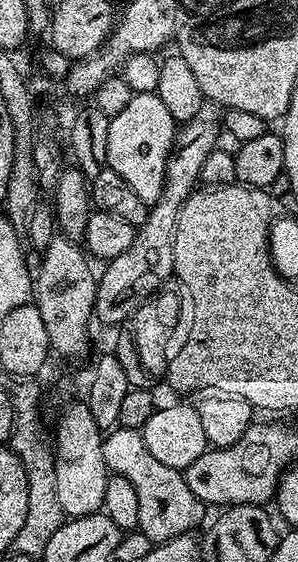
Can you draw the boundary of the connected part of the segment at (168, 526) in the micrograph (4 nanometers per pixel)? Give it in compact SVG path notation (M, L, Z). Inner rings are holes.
M116 426L104 435L103 457L107 463L108 473L127 476L133 482L133 490L137 490L138 531L158 546L178 536L186 536L203 520L205 505L185 486L182 471L164 466L157 462L153 454L145 446L145 438L138 427L123 428Z

